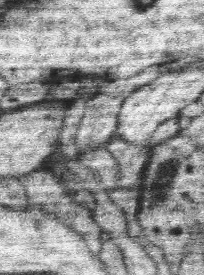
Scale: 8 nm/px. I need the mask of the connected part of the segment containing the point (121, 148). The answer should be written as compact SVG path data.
M113 136L106 144L110 154L117 160L117 172L119 179L115 184L116 189L131 189L140 173L143 172L148 162L152 145L149 144L128 144L121 138Z

